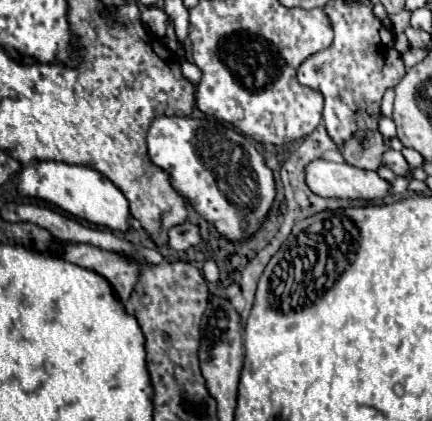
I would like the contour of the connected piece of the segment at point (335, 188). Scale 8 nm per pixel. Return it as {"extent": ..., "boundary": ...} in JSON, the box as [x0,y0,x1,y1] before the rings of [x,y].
{"extent":[306,159,390,201],"boundary":[[[318,159],[308,165],[306,183],[320,197],[342,197],[352,201],[378,201],[390,193],[390,183],[382,179],[376,171],[364,171],[348,163],[332,163],[326,159]]]}

